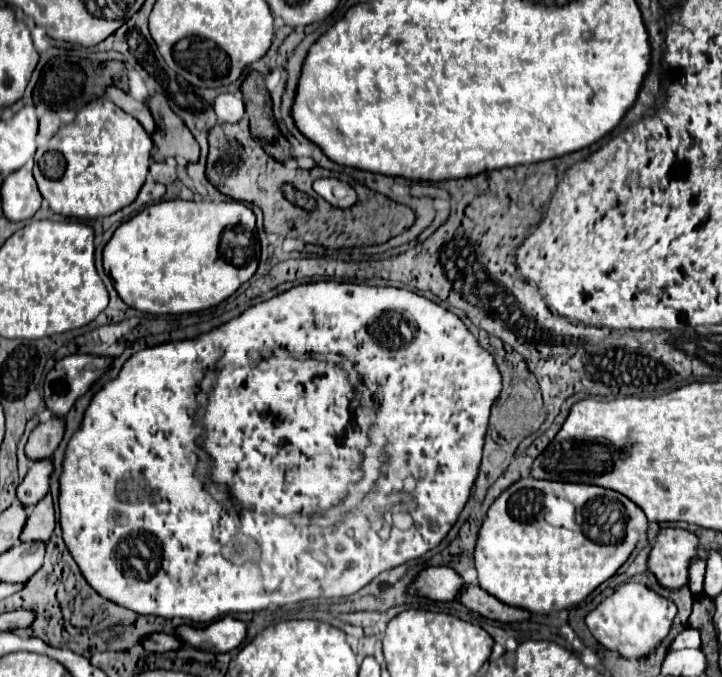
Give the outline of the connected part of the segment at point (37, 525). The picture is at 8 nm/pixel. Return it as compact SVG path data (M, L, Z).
M46 494L44 500L40 500L36 506L32 506L32 510L28 510L28 520L20 538L24 542L34 540L48 542L52 530L54 530L54 502L52 496Z

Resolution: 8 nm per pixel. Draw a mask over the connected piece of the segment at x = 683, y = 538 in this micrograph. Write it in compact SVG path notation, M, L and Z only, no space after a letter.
M662 528L652 544L650 556L648 556L648 570L654 574L658 584L666 590L678 590L688 584L688 570L692 566L692 560L698 558L698 546L700 538L684 528Z

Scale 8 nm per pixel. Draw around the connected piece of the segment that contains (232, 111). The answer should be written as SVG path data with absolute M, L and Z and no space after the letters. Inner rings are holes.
M220 94L216 100L216 114L222 122L238 122L246 114L246 106L240 96L234 94Z

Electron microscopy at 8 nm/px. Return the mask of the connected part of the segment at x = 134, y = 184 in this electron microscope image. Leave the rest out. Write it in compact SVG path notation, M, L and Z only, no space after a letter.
M96 98L78 110L76 120L62 126L44 150L36 154L34 176L50 208L62 216L96 220L130 206L146 182L154 154L152 136L116 108L108 98Z

